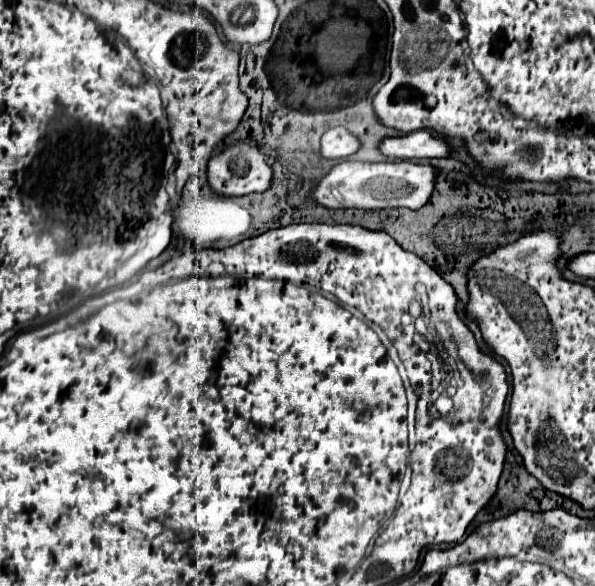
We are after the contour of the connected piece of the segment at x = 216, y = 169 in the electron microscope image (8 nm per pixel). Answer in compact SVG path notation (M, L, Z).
M247 136L231 146L227 146L221 154L215 154L209 158L207 164L207 180L209 186L223 196L243 196L243 194L251 194L251 192L265 192L271 186L271 178L273 178L273 170L271 166L265 162L265 154L261 154L259 150L259 142L253 136Z

